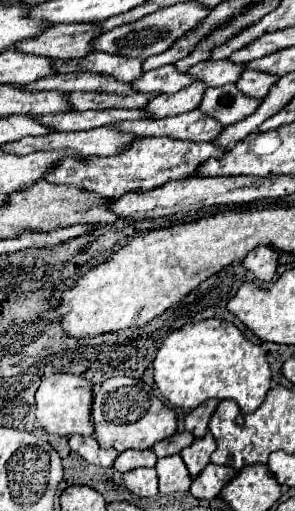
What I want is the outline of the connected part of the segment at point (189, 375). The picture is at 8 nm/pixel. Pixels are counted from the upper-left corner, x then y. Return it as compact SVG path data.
M202 320L186 324L172 332L160 346L156 360L156 386L162 396L178 408L194 410L210 398L236 400L242 414L258 410L272 382L270 366L260 346L244 338L244 334L226 320Z

